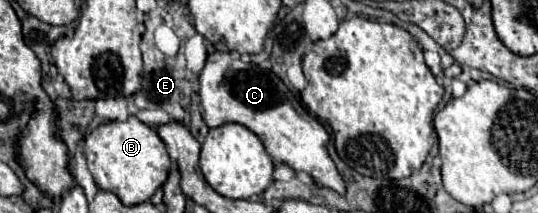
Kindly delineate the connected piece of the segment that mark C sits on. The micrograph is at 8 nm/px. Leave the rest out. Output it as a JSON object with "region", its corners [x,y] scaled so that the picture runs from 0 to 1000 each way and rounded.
{"region":[[[400,239],[385,268],[370,352],[370,455],[377,493],[377,559],[388,596],[448,577],[489,662],[511,765],[533,765],[548,803],[567,803],[578,840],[586,840],[586,859],[634,915],[641,906],[641,850],[608,728],[612,624],[574,521],[563,512],[552,465],[545,465],[541,427],[511,343],[489,333],[485,315],[474,324],[470,296],[452,296],[448,277],[433,277],[426,239]]]}

